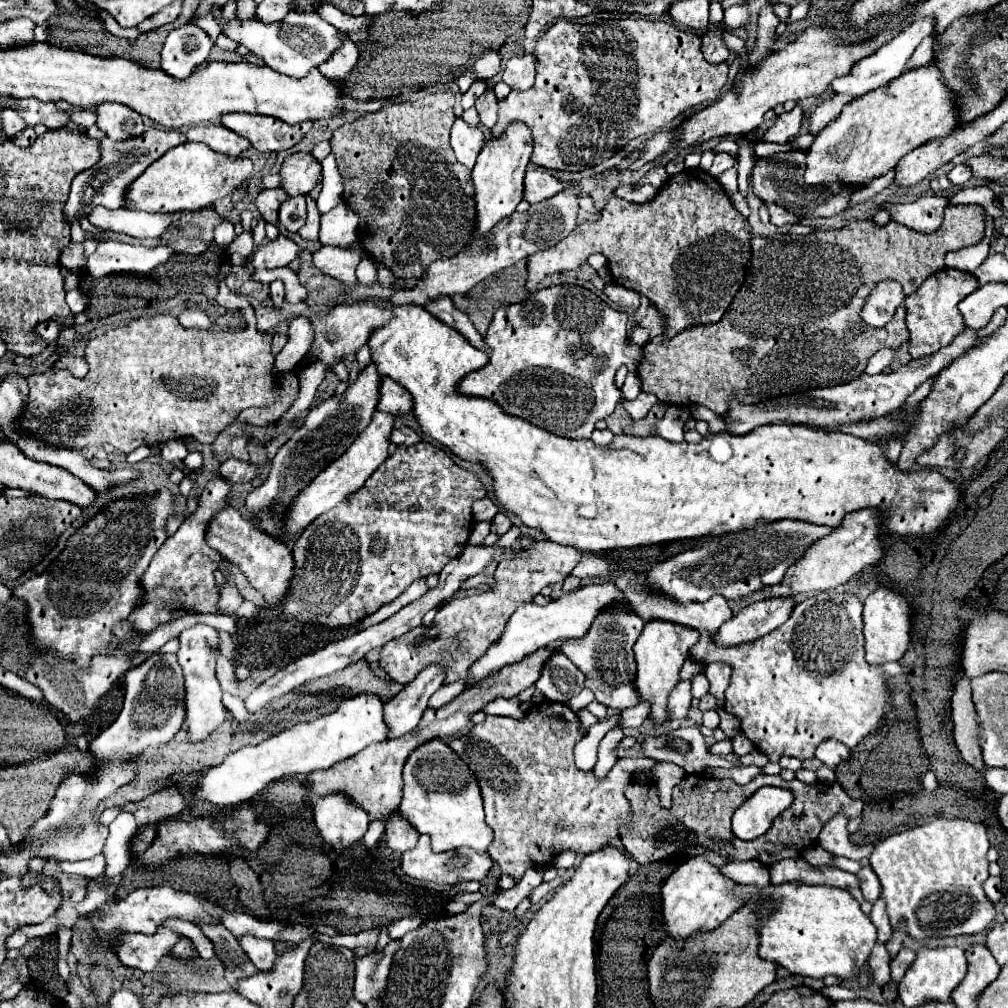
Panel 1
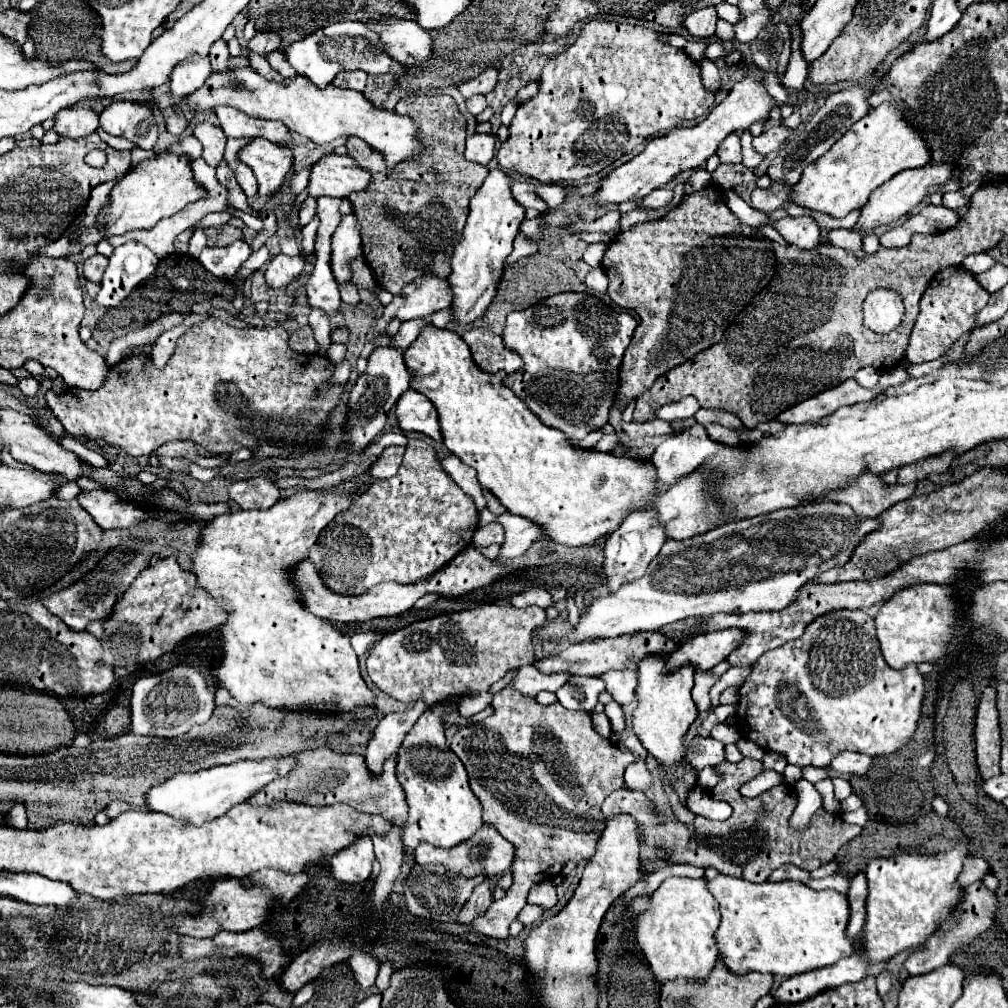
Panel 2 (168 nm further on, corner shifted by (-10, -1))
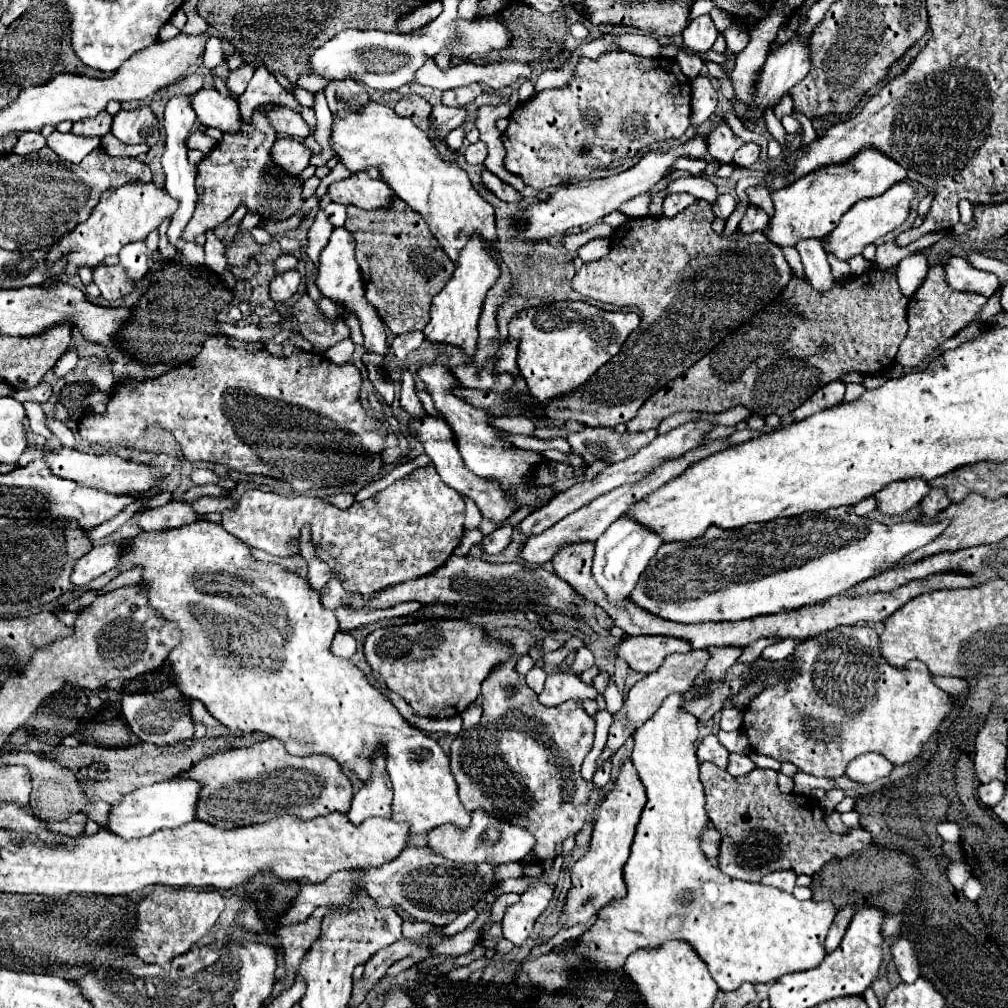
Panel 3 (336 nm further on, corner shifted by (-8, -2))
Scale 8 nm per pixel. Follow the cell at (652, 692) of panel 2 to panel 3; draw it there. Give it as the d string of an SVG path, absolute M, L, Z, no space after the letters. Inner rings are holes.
M672 693L672 695L668 695L668 697L664 699L664 703L658 707L658 711L656 711L642 727L636 729L636 733L634 733L632 763L634 763L634 767L636 767L636 771L638 771L638 775L640 775L640 779L642 779L642 783L644 783L644 787L646 787L648 803L646 803L646 807L644 807L644 811L642 811L642 817L640 817L640 823L638 823L638 829L636 829L636 835L634 835L632 851L630 851L630 857L628 857L628 861L626 861L626 865L624 865L624 881L626 881L628 893L626 893L626 897L622 897L622 899L618 899L618 901L612 901L612 903L608 903L604 909L600 909L600 913L598 913L600 919L598 919L582 937L578 937L580 945L568 955L568 959L562 959L562 957L550 955L550 953L548 953L548 955L542 955L542 957L538 957L538 959L534 959L534 957L524 959L524 961L520 963L520 973L518 973L518 979L516 979L516 983L518 983L520 987L530 985L530 987L540 987L540 989L544 989L544 991L562 991L562 989L570 987L570 981L568 981L568 979L570 979L570 971L582 969L582 957L588 961L584 967L596 967L596 969L614 971L614 969L620 969L620 967L626 963L626 957L628 957L630 953L634 953L636 949L640 949L640 947L652 949L652 947L660 945L660 943L666 941L666 939L688 939L688 941L692 943L692 947L700 953L700 957L704 959L704 963L708 965L710 975L714 977L714 981L718 983L718 987L720 987L722 991L734 991L734 989L738 989L744 981L754 983L754 985L758 985L758 983L774 983L776 979L780 979L780 977L786 975L786 973L814 969L816 965L820 965L820 963L824 961L824 957L826 957L824 939L826 939L828 929L830 929L830 925L832 925L832 921L834 921L834 917L836 917L836 907L834 907L832 901L814 901L814 899L798 901L794 895L790 895L790 893L786 893L786 891L780 891L780 889L776 889L776 887L768 887L768 885L762 885L762 883L748 883L748 881L742 881L742 879L732 879L732 877L724 875L718 867L712 867L712 865L708 863L708 859L704 857L704 853L700 853L702 849L700 849L700 845L698 845L698 837L700 837L700 833L706 829L708 815L706 815L706 809L704 809L704 791L702 791L702 783L700 783L700 779L698 779L698 759L696 759L696 737L698 737L698 729L696 729L696 723L698 723L696 717L684 709L684 695L682 695L682 693ZM684 889L692 889L692 891L694 891L694 899L692 899L688 905L678 905L676 901L678 901L678 897L682 895Z

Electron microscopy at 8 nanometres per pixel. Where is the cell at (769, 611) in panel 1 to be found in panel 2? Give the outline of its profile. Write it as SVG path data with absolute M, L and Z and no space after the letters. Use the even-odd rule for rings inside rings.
M718 630L718 632L710 632L710 634L702 634L696 636L692 640L688 640L686 644L678 646L678 652L670 654L670 658L666 660L666 672L676 672L682 666L694 666L696 670L710 670L716 664L720 664L722 660L726 660L726 656L730 656L730 652L744 640L742 630Z

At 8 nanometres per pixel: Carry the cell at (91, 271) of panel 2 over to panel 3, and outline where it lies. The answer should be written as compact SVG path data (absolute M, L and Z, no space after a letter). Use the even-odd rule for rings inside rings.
M98 265L94 269L94 283L102 291L102 297L108 301L116 301L130 293L130 281L122 265Z

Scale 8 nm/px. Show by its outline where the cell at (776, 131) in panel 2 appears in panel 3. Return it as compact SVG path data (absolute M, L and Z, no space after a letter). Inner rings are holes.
M746 143L744 147L740 147L740 151L736 153L732 163L738 167L752 167L758 159L760 159L760 145Z

